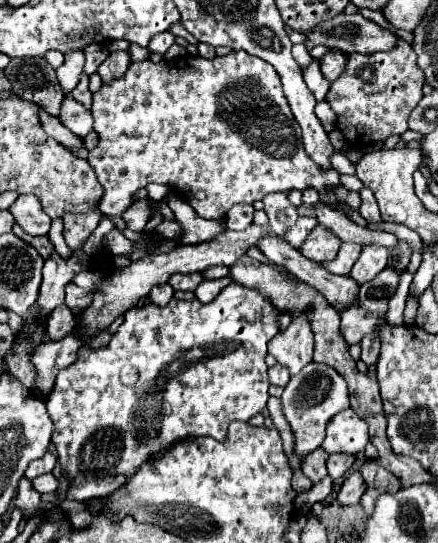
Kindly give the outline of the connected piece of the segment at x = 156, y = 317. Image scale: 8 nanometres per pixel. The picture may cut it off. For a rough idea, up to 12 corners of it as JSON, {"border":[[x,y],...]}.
{"border":[[127,310],[47,396],[69,500],[267,406],[279,310]]}

